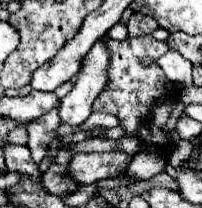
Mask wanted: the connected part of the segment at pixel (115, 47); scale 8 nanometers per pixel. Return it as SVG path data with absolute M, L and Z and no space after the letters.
M137 36L127 38L123 42L107 38L109 52L111 52L111 66L109 66L109 88L105 88L93 104L97 112L109 112L119 118L119 126L127 132L129 138L137 138L137 130L149 122L149 112L153 104L161 98L168 98L178 91L176 85L164 75L157 62L145 66L143 58L159 58L159 44L153 36Z

